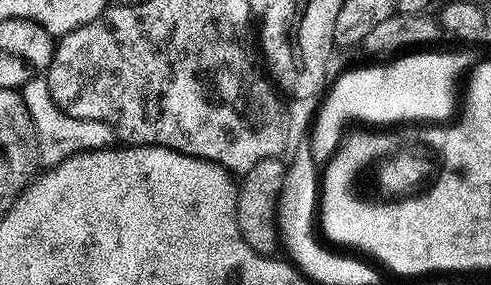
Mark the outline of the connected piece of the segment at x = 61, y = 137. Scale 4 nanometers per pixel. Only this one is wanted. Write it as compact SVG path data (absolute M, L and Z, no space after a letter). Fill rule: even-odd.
M45 76L31 77L25 85L21 86L20 92L38 132L38 156L43 166L53 167L78 153L109 149L115 144L116 134L108 123L96 119L70 117L64 110L58 108L53 98L50 97L50 89L46 86Z

